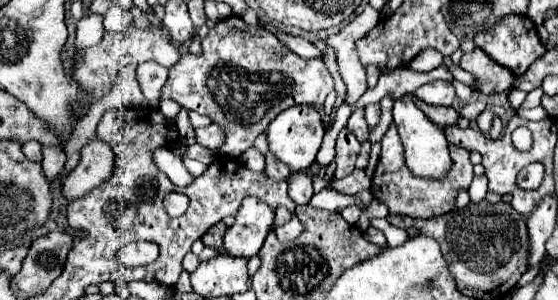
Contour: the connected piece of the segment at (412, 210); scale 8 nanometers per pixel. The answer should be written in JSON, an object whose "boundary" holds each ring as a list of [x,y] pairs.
{"boundary":[[[391,125],[387,129],[387,133],[381,139],[381,155],[379,155],[379,163],[375,167],[373,173],[373,181],[371,181],[371,189],[373,189],[373,197],[383,201],[389,207],[389,213],[393,215],[409,215],[409,217],[419,217],[419,219],[427,219],[427,217],[435,217],[439,213],[447,213],[455,207],[455,189],[453,183],[455,181],[465,181],[463,173],[469,173],[469,177],[473,179],[473,165],[469,161],[469,151],[451,145],[451,169],[447,171],[447,175],[443,179],[433,179],[433,177],[415,177],[413,173],[409,173],[407,165],[405,165],[405,157],[403,157],[403,144],[395,125]]]}

